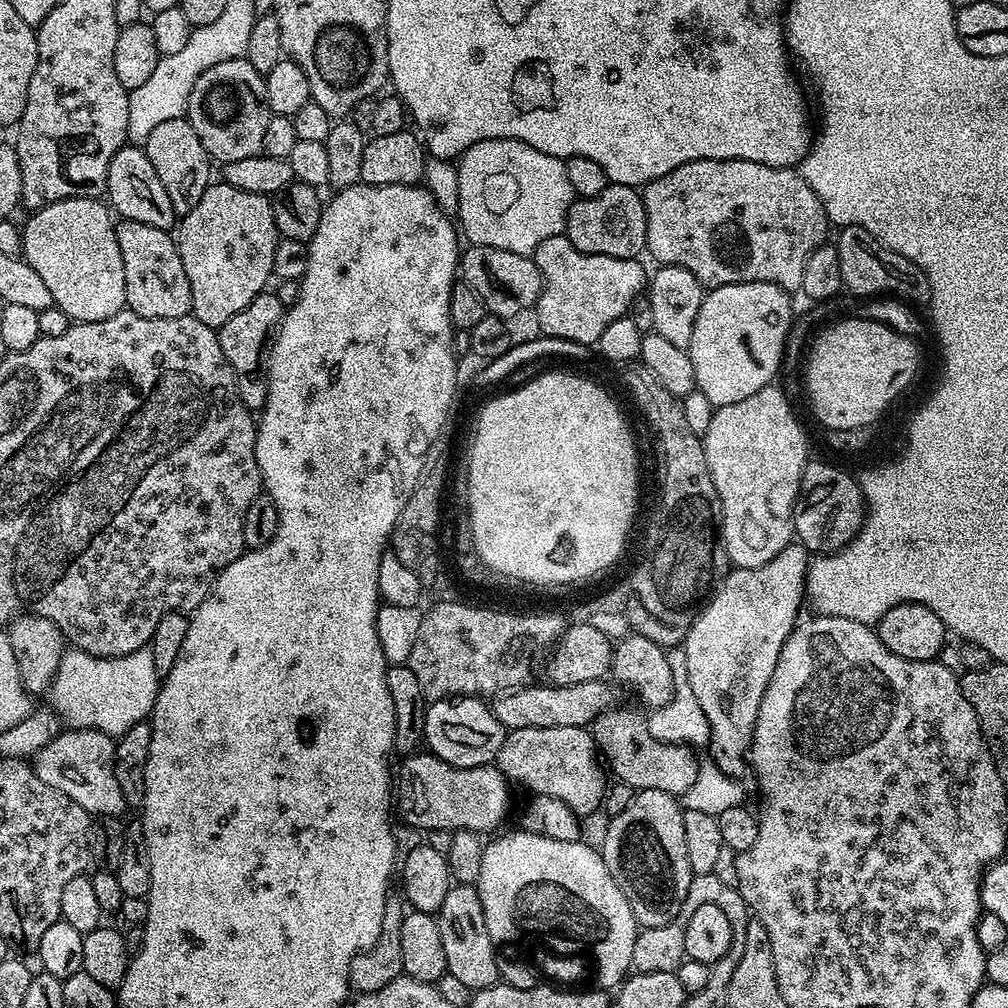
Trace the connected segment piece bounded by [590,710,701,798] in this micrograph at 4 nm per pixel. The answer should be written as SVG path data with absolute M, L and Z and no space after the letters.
M612 710L601 712L590 725L599 755L606 761L610 772L612 767L613 777L617 781L627 784L632 790L662 790L677 798L690 790L698 778L701 761L687 743L668 743L644 736L644 732L620 732L620 728L632 728L632 720L628 720L628 716L616 716Z

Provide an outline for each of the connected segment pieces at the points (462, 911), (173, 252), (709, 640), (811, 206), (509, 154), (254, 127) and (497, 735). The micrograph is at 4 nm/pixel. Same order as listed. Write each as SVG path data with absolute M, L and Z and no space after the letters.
M453 883L446 894L446 902L442 902L435 917L438 934L442 934L442 950L446 953L447 975L459 978L465 986L474 990L488 988L497 983L501 979L501 961L498 959L497 947L486 930L482 904L475 887L471 883Z
M121 219L116 224L122 270L126 270L126 308L142 318L182 318L192 311L190 278L182 266L179 243L167 228Z
M793 542L762 566L733 567L687 629L682 649L689 686L709 722L711 759L727 776L740 778L746 772L746 753L752 744L757 707L778 654L801 619L800 607L806 604L809 563L808 549Z
M695 160L643 185L642 199L647 255L652 255L657 265L673 264L690 270L708 290L727 284L766 282L795 293L802 286L806 258L829 239L830 221L822 202L792 168L771 168L749 160Z
M480 140L460 153L457 178L460 195L458 228L469 245L532 256L546 238L563 233L574 193L561 157L542 154L542 150L534 150L534 146L526 146L526 142L521 140Z
M241 58L218 62L218 66L210 66L210 70L203 72L198 78L198 82L194 82L186 118L194 126L194 134L198 134L202 146L208 151L208 155L213 161L227 162L263 153L266 122L270 115L264 94L264 81L265 77L261 72L254 70L254 66L250 66L248 60Z
M475 694L446 696L443 700L431 701L424 709L424 739L427 751L446 762L451 768L477 768L483 764L492 764L499 757L506 729L498 722L491 707Z

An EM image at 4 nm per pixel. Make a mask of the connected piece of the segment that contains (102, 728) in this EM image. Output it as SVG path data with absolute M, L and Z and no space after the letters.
M79 646L69 647L60 655L60 668L50 681L51 687L56 687L56 704L60 707L59 719L69 729L93 728L113 738L124 736L130 726L143 724L151 717L161 683L161 673L156 671L154 658L147 647L128 656L91 656Z

